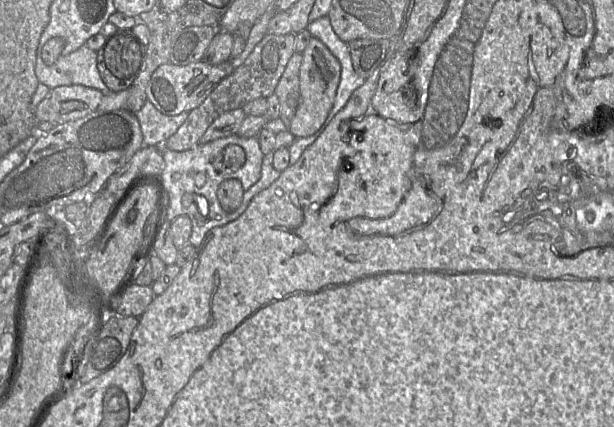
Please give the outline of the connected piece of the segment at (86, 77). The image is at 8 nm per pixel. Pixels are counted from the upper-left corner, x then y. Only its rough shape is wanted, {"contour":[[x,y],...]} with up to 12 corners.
{"contour":[[86,44],[51,66],[36,58],[34,109],[59,86],[114,93]]}

